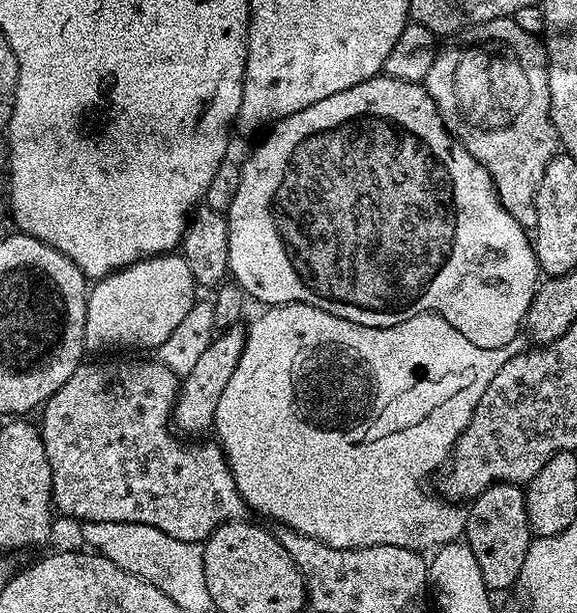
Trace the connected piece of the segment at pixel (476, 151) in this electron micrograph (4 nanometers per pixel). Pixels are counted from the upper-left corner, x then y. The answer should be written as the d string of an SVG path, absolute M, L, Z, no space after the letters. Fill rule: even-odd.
M514 18L486 22L471 36L465 44L437 51L422 83L438 106L443 127L490 174L502 207L524 229L532 230L542 173L558 151L550 110L548 54L545 45L521 30Z

